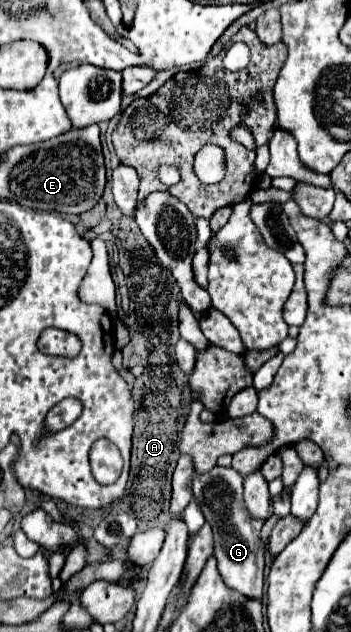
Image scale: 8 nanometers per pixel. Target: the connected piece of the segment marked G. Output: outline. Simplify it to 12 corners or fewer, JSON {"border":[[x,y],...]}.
{"border":[[215,467],[193,479],[223,581],[261,599],[261,527],[243,477]]}

